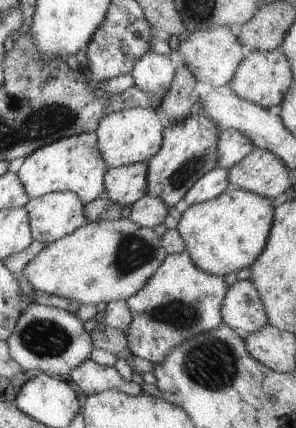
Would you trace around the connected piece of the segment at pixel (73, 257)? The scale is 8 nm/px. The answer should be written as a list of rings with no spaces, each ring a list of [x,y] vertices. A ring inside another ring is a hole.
[[[120,217],[87,222],[70,235],[48,244],[20,271],[24,271],[34,291],[98,305],[136,295],[167,255],[160,235],[153,228],[143,228],[130,218]]]

